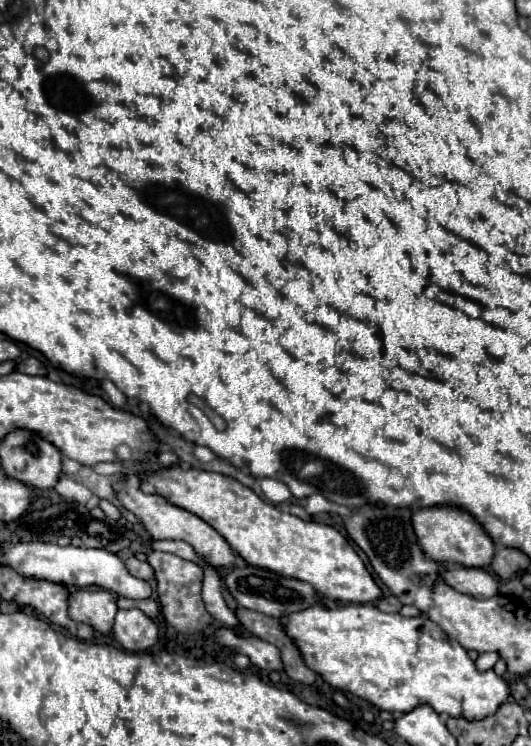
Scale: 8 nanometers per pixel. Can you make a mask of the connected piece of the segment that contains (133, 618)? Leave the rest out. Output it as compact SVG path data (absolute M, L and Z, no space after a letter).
M118 610L112 634L130 652L150 649L158 640L158 626L142 610Z

